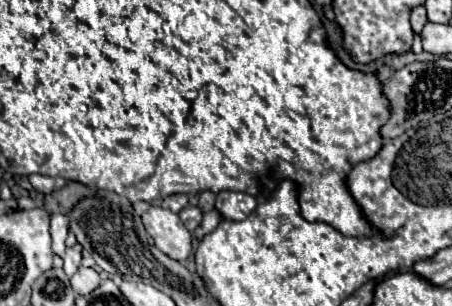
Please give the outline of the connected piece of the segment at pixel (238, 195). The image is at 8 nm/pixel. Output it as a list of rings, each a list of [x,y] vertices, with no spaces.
[[[221,191],[217,193],[217,201],[215,201],[215,209],[223,215],[223,219],[231,219],[231,221],[239,221],[245,219],[243,215],[249,215],[251,211],[255,211],[257,207],[257,199],[253,195],[241,193],[241,191]]]

